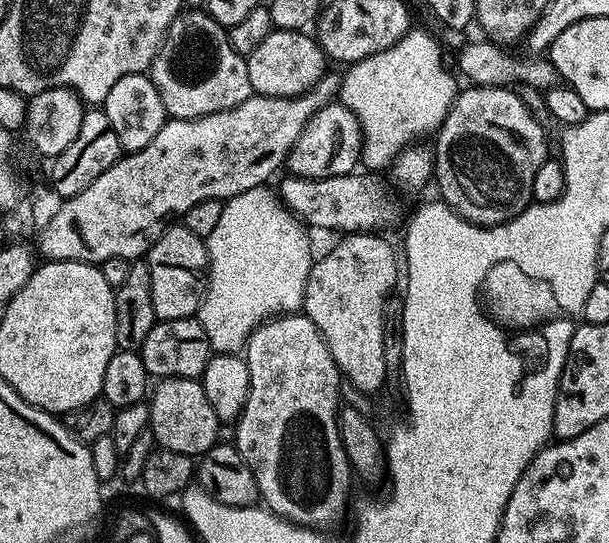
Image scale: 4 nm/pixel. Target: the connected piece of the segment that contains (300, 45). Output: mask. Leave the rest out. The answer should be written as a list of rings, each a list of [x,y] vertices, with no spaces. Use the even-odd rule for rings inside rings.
[[[272,29],[271,34],[265,36],[265,40],[261,40],[261,44],[257,44],[257,48],[253,48],[251,54],[246,55],[249,84],[255,94],[263,94],[266,98],[296,98],[314,89],[325,73],[325,55],[322,46],[309,35],[310,33],[302,30]]]

